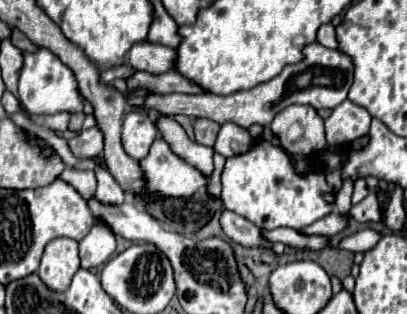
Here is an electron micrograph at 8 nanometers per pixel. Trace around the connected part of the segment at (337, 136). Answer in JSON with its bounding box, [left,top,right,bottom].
[325,101,371,145]

